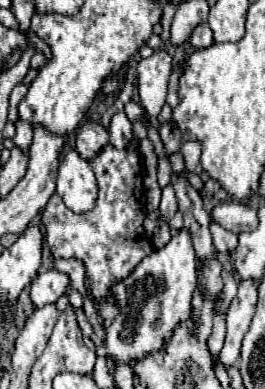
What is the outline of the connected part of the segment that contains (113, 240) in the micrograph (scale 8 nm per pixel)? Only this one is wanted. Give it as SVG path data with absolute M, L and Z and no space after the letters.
M108 144L90 164L100 188L96 208L86 214L74 214L66 208L62 198L54 194L42 212L42 226L46 232L46 244L50 246L54 258L80 258L86 264L86 284L92 290L90 298L96 304L102 324L106 326L106 322L118 314L118 306L114 306L110 300L110 286L126 278L154 248L142 228L144 186L138 150L116 150L112 144Z

